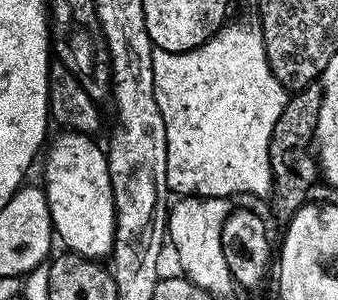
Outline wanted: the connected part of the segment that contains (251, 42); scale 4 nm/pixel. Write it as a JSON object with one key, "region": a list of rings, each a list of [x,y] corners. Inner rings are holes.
{"region":[[[228,25],[190,53],[168,53],[154,48],[155,103],[159,103],[159,111],[167,127],[167,183],[170,194],[233,199],[236,193],[250,193],[253,197],[265,199],[273,192],[268,145],[276,120],[283,112],[287,90],[271,71],[260,28]]]}

